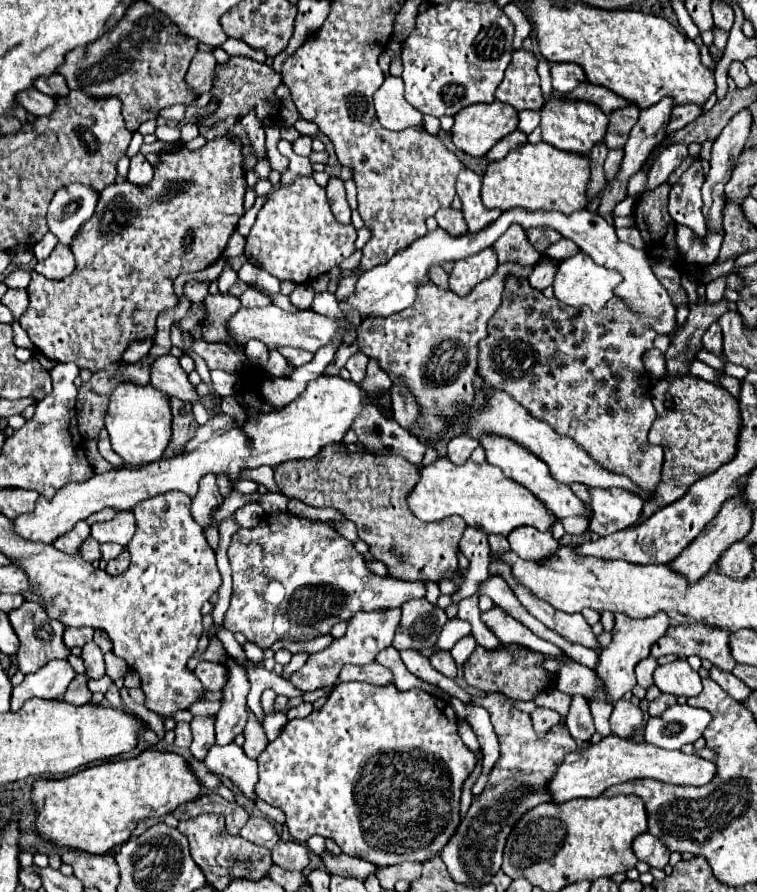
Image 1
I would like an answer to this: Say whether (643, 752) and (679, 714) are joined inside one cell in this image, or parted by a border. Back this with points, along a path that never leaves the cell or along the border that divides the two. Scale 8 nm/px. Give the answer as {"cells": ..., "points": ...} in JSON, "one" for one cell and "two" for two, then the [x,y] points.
{"cells":"two","points":[[642,740],[646,743],[656,745],[656,747],[661,747],[662,749],[667,749],[670,751],[681,750]]}

